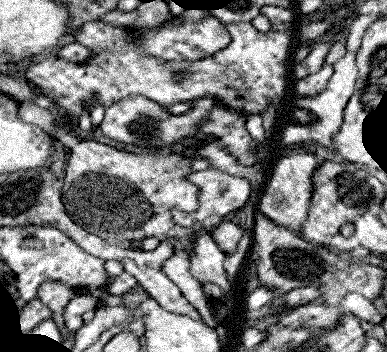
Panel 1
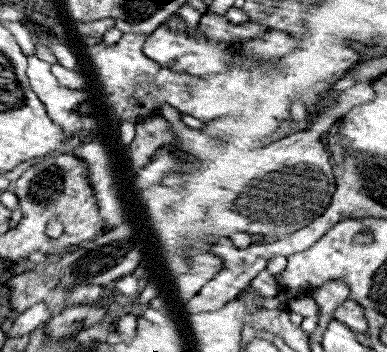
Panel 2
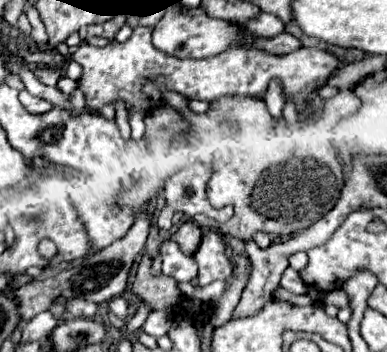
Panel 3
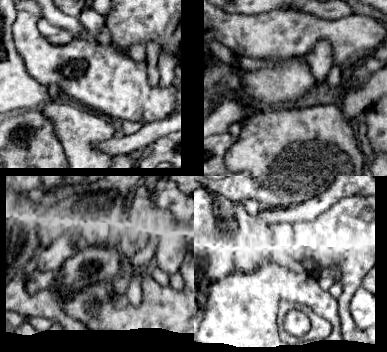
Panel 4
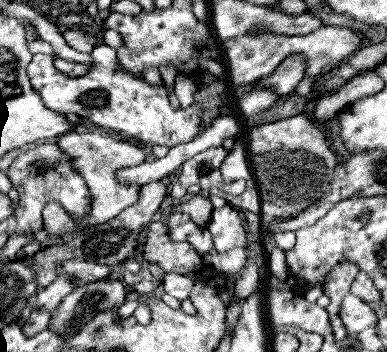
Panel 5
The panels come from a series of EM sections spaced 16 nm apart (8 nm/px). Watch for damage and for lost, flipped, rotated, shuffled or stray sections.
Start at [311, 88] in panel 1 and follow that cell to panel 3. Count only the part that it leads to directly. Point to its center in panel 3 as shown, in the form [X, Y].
[39, 107]

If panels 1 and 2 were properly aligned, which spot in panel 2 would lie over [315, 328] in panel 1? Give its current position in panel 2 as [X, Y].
[70, 333]

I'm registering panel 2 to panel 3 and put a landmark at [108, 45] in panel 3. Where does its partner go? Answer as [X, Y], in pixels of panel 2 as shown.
[96, 46]

